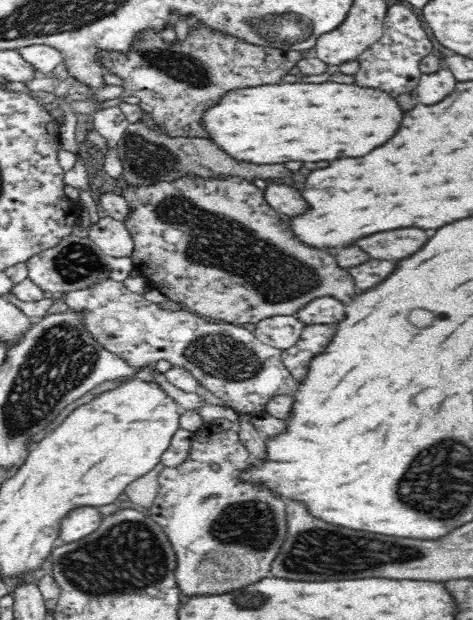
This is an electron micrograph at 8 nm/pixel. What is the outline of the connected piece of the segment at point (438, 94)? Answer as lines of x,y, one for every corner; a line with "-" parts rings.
449,70
422,74
419,86
415,88
415,98
419,104
425,104
425,106
437,104
453,92
455,84
457,80

